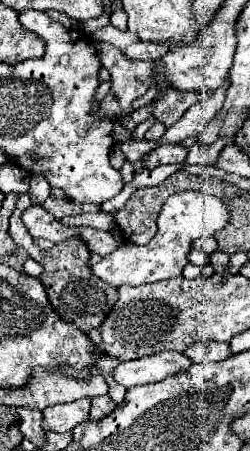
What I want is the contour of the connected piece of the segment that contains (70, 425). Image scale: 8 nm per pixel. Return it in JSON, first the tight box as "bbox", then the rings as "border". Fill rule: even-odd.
{"bbox":[43,397,91,433],"border":[[[83,397],[71,403],[59,403],[43,411],[43,429],[55,431],[55,433],[67,433],[75,429],[79,423],[89,419],[89,407],[91,399]]]}

